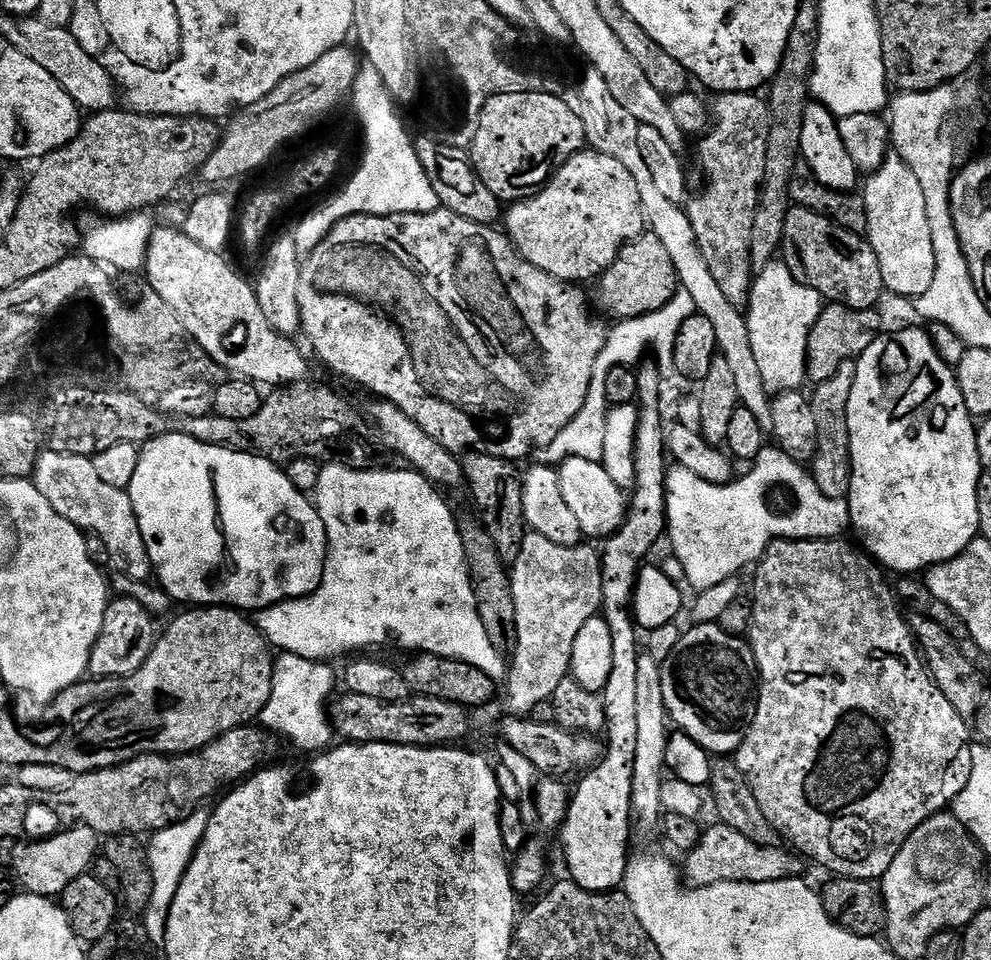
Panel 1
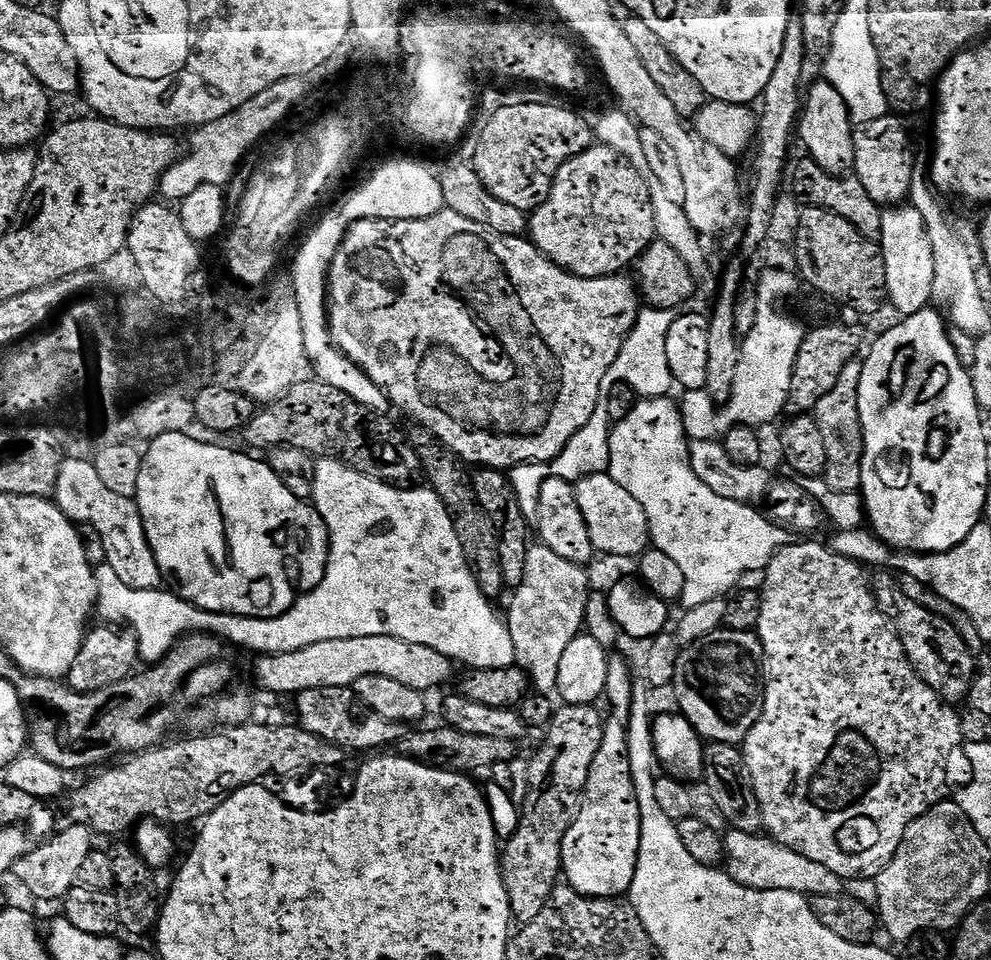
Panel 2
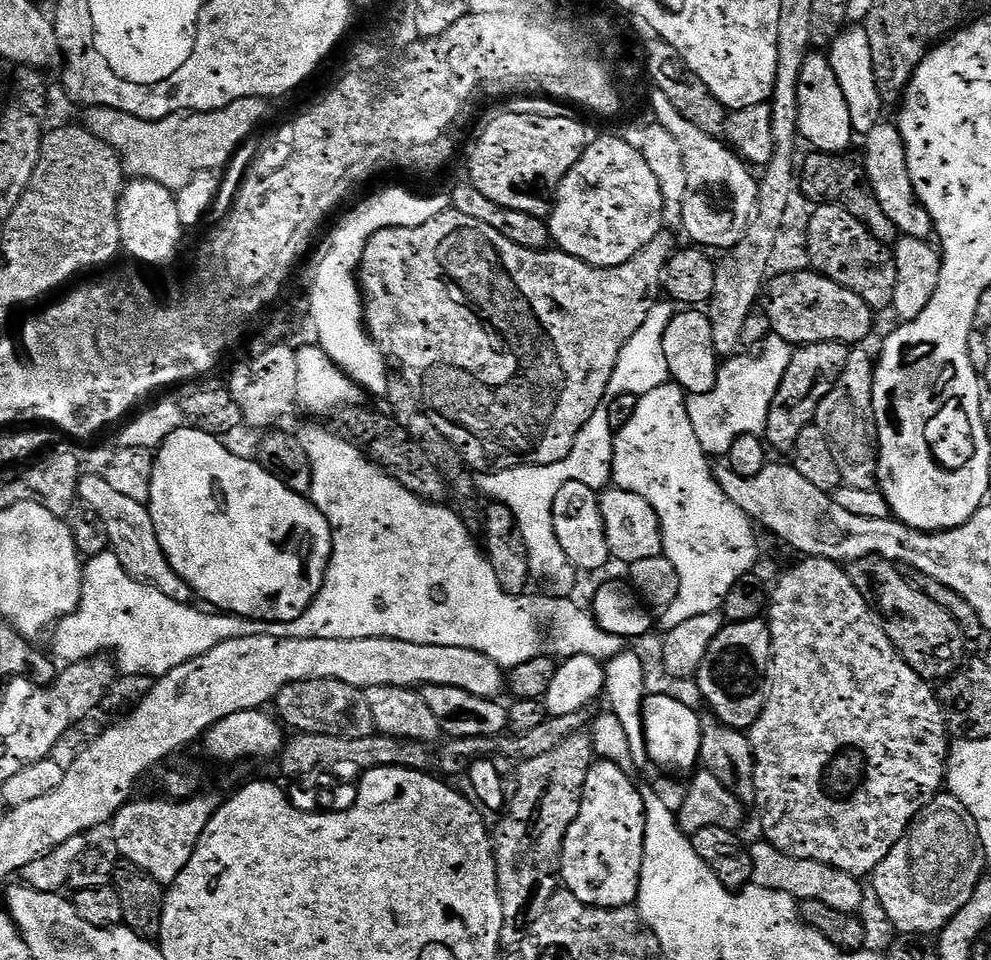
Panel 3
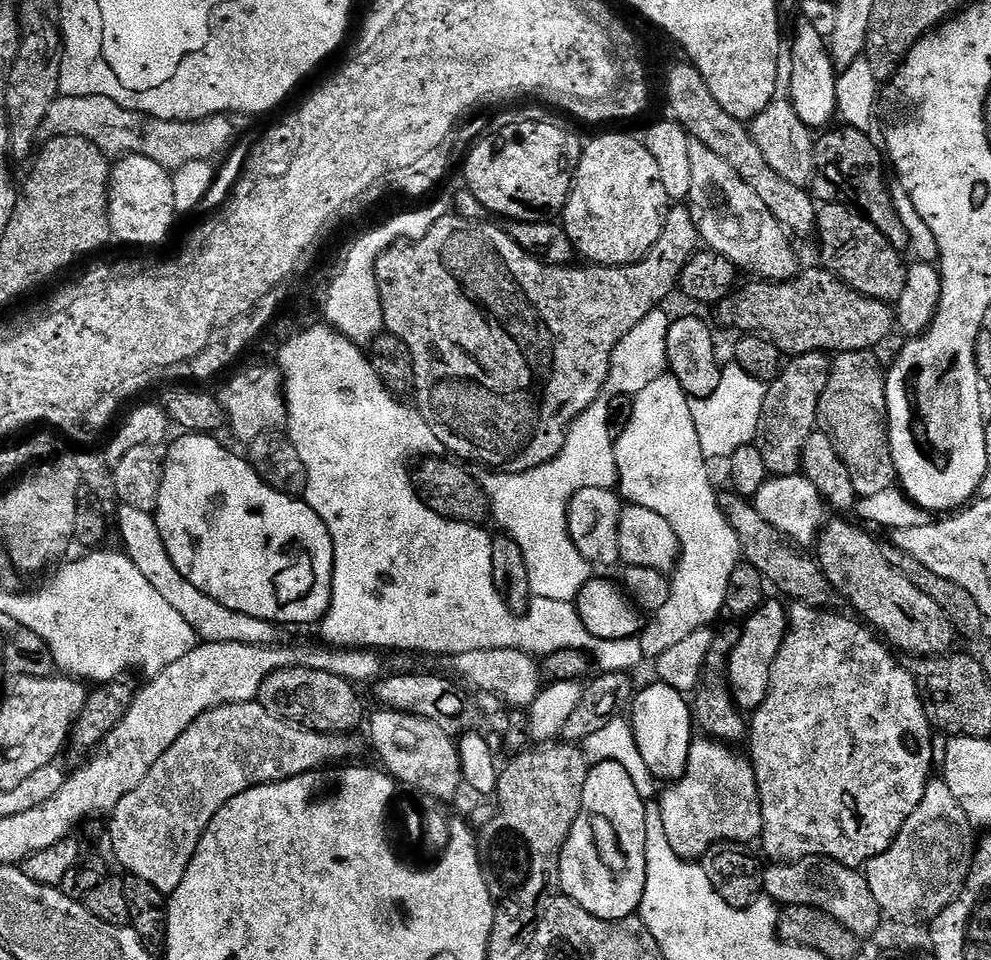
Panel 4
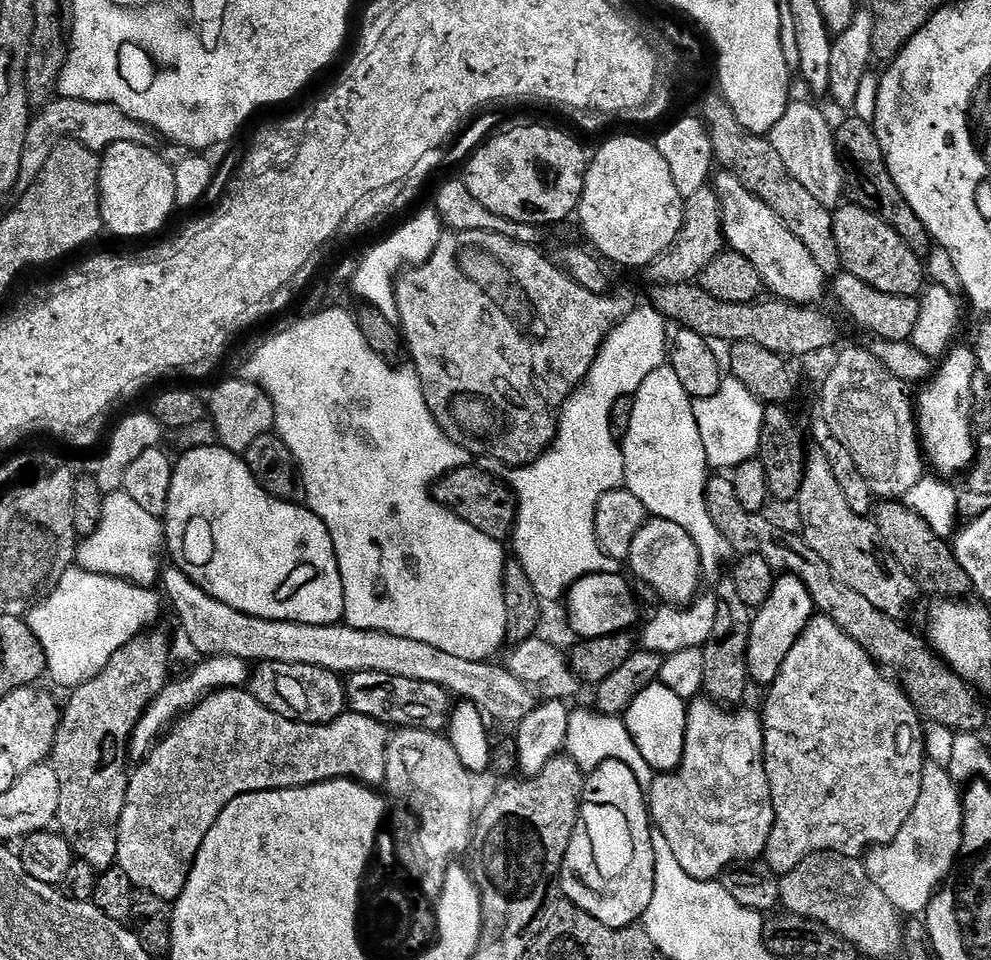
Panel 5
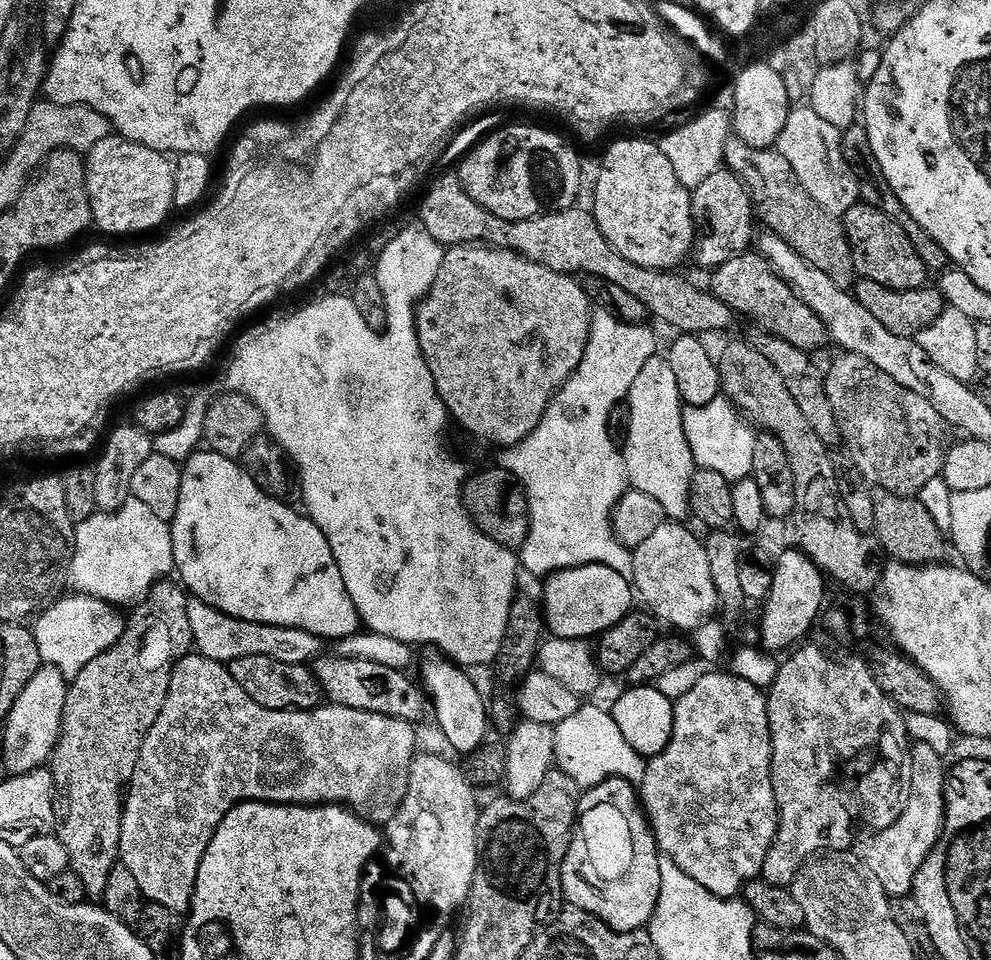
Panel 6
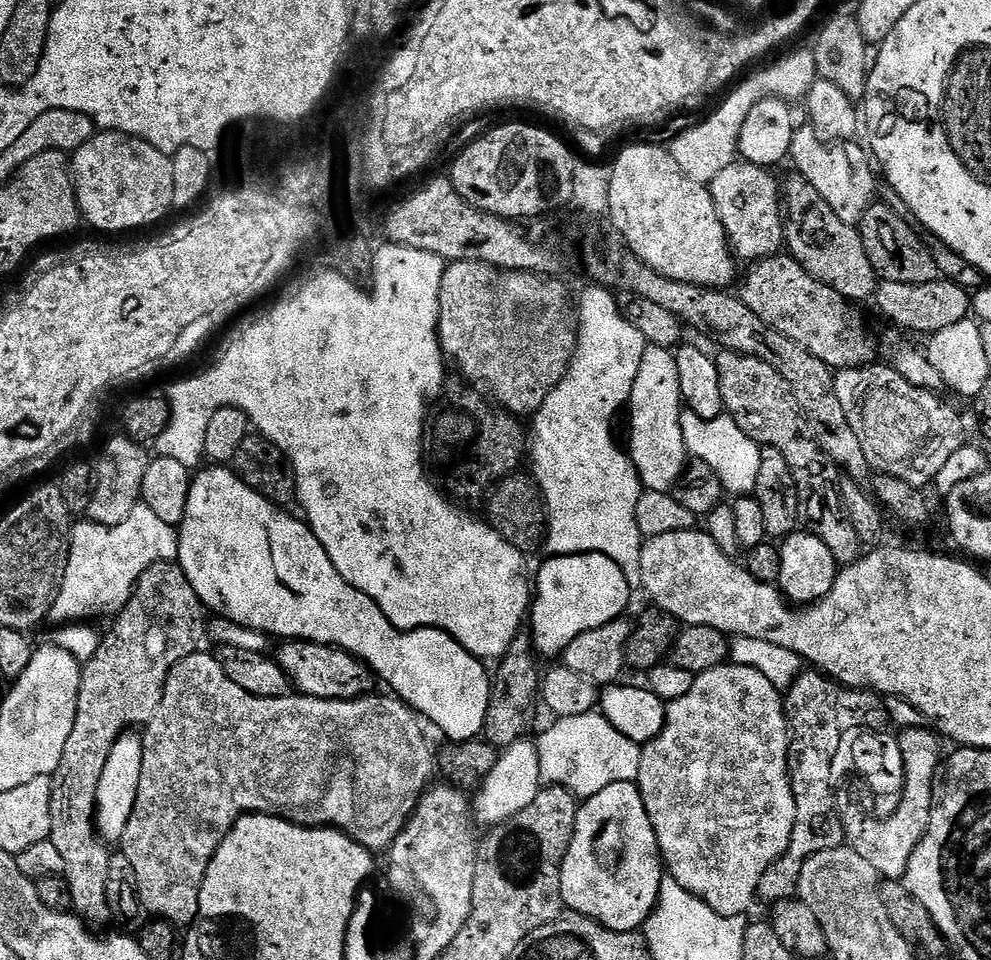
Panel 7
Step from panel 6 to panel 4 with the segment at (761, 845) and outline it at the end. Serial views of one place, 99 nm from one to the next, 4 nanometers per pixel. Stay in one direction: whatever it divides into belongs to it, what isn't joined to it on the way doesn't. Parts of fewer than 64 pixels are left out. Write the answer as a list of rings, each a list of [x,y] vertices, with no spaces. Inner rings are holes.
[[[711,738],[693,739],[688,769],[681,780],[669,783],[668,788],[659,797],[658,811],[664,819],[664,829],[670,846],[683,860],[699,861],[707,856],[711,848],[731,842],[736,846],[744,846],[747,840],[761,839],[764,831],[762,806],[760,805],[760,791],[756,781],[756,772],[752,768],[751,759],[744,756],[735,747]]]

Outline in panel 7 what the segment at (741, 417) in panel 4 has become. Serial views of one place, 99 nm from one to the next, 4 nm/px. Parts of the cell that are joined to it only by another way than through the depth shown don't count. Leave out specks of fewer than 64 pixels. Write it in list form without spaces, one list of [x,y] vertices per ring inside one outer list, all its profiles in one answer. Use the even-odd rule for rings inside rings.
[[[684,410],[680,413],[680,425],[689,457],[706,462],[706,466],[718,474],[718,482],[724,487],[725,493],[733,497],[755,493],[761,445],[754,443],[732,416],[725,414],[707,420]]]

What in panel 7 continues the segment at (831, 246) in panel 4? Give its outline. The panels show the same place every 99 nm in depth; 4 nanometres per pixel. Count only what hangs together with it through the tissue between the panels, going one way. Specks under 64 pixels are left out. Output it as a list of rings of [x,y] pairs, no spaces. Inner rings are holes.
[[[874,202],[868,207],[858,225],[864,253],[877,277],[903,284],[925,284],[937,280],[940,276],[938,266],[934,266],[934,258],[930,258],[930,252],[922,246],[916,228],[911,223],[908,225],[894,209],[880,203]]]

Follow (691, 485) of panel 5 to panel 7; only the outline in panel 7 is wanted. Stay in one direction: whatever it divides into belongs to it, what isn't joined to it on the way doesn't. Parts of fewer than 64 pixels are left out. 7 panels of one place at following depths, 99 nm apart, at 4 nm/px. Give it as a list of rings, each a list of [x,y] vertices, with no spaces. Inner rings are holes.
[[[649,347],[642,354],[642,366],[638,366],[638,378],[634,378],[632,387],[631,408],[632,437],[626,448],[640,476],[640,483],[650,491],[671,493],[689,459],[680,425],[682,401],[678,368],[676,357],[671,351]]]

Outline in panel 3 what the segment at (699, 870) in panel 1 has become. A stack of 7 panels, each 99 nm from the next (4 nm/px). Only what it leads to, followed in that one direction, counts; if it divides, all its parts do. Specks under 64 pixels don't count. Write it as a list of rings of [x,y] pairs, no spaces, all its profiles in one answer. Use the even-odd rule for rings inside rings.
[[[759,842],[751,845],[752,884],[762,888],[773,888],[779,892],[790,894],[798,902],[813,900],[826,902],[826,906],[834,906],[834,910],[842,910],[849,914],[859,913],[864,904],[864,888],[857,877],[849,872],[838,870],[832,864],[814,862],[806,858],[787,856],[770,843]]]

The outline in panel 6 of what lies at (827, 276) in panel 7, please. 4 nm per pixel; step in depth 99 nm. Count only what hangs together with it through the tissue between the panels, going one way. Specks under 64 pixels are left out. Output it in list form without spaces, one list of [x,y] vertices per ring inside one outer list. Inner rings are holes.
[[[729,138],[724,151],[724,164],[727,171],[733,172],[747,186],[755,215],[759,223],[761,220],[765,224],[763,227],[767,231],[781,236],[810,266],[834,278],[838,287],[851,289],[855,285],[858,277],[843,223],[837,217],[826,214],[826,210],[822,210],[822,206],[806,194],[790,170],[790,162],[786,162],[778,150],[752,148],[746,142]]]

